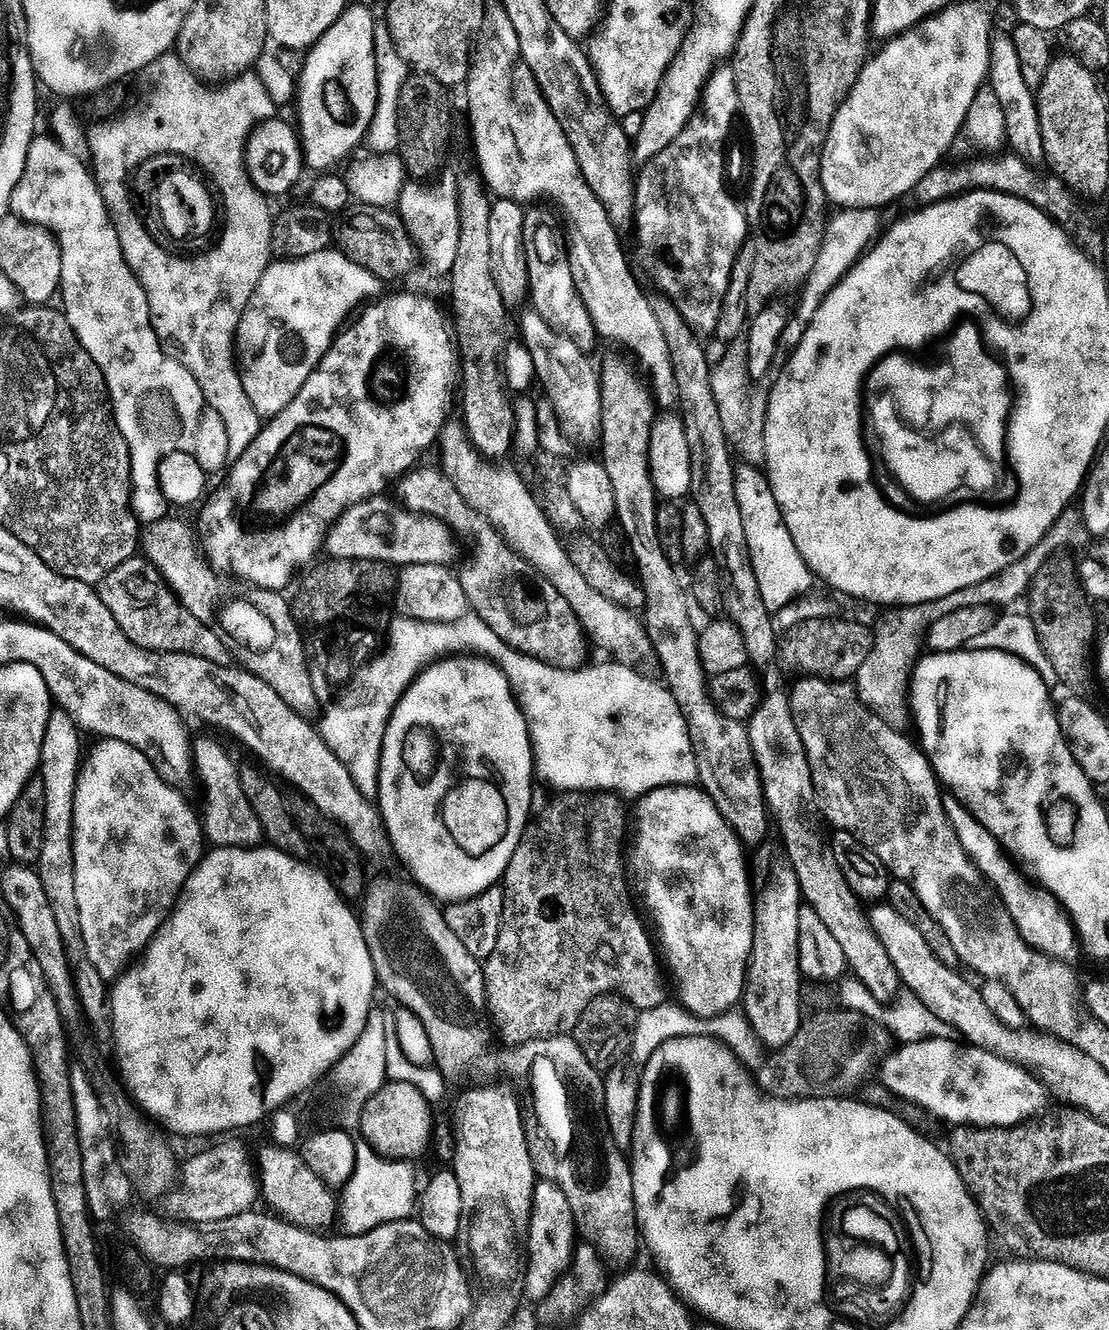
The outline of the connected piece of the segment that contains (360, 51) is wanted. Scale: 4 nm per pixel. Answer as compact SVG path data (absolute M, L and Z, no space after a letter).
M362 20L362 30L346 30L346 46L340 46L338 44L338 36L336 36L336 46L332 46L334 42L334 36L332 33L327 31L323 35L322 39L309 49L309 52L305 55L306 62L302 68L302 72L299 71L297 79L297 97L296 97L296 107L298 106L298 118L300 124L298 123L298 134L301 138L301 147L305 157L305 163L307 167L312 171L316 170L315 173L326 174L335 171L336 167L342 165L358 148L358 146L365 140L366 134L369 132L370 128L372 130L373 124L376 120L376 112L380 107L379 101L370 101L366 99L366 96L360 96L354 103L354 109L356 109L356 114L354 116L354 126L348 124L346 126L340 126L332 114L328 102L326 100L326 92L332 82L339 83L342 76L345 75L346 67L344 67L344 62L346 60L352 60L348 62L349 66L359 67L366 56L371 57L375 53L375 28L377 26L378 20Z

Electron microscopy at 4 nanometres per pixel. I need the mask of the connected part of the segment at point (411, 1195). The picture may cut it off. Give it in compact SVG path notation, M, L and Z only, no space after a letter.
M404 1160L387 1161L385 1174L378 1173L378 1168L374 1164L360 1162L356 1165L356 1173L351 1177L349 1183L344 1187L340 1198L340 1220L344 1224L345 1233L352 1236L360 1236L368 1233L380 1225L386 1225L394 1221L411 1219L418 1204L418 1192L416 1196L416 1174L411 1166Z

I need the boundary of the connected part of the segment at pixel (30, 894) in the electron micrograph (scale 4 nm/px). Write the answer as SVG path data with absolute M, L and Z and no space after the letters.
M13 863L4 872L3 900L12 908L22 934L30 946L33 959L41 964L44 977L53 989L69 983L68 960L64 957L64 935L58 930L58 918L50 898L46 894L44 876L35 867Z

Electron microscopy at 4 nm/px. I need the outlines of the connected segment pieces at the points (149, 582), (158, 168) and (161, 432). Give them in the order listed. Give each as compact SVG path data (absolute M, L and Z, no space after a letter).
M133 558L122 562L118 570L100 581L98 591L106 610L114 614L114 622L122 626L130 642L151 652L181 652L203 660L212 660L214 657L218 667L233 667L231 650L224 644L216 648L217 629L194 618L186 610L186 606L182 606L182 602L169 588L159 570L147 558Z
M184 154L182 158L144 158L144 160L140 160L130 172L124 175L125 178L130 178L130 180L126 182L126 192L144 194L144 208L146 208L144 212L148 212L150 232L154 234L154 238L156 238L156 242L158 242L158 244L154 244L154 246L162 246L162 248L166 250L166 256L170 256L170 258L174 258L174 260L178 260L178 262L206 262L206 258L214 258L214 254L222 248L224 238L226 238L226 232L228 232L228 214L230 214L230 210L228 210L228 198L226 198L226 194L224 194L224 188L220 186L218 176L216 176L212 170L202 168L200 164L202 164L202 162L198 162L198 160L196 160L194 156L190 156L190 154Z
M33 139L28 146L28 161L24 167L20 184L12 195L11 211L19 216L21 220L26 221L27 224L47 229L48 232L54 234L55 240L60 246L60 253L62 254L62 278L60 279L62 300L64 296L62 311L68 317L74 334L78 334L82 346L86 346L90 358L94 358L94 362L98 362L98 366L106 378L108 394L112 398L112 411L116 413L116 424L122 430L130 450L132 483L160 483L161 462L167 456L173 456L176 452L178 454L190 454L209 474L215 474L215 472L222 470L224 472L230 464L226 426L219 414L213 408L208 407L208 401L204 398L202 386L194 378L194 374L190 374L190 370L186 370L186 366L182 366L175 356L168 355L168 352L164 349L164 341L158 338L158 334L152 325L152 310L148 301L148 294L142 286L142 282L134 278L133 272L122 254L122 245L116 244L116 232L112 232L112 228L108 228L108 216L104 216L104 208L100 208L100 196L96 196L96 188L92 188L92 180L88 180L88 172L84 172L84 168L80 168L80 164L76 164L76 160L72 160L72 156L68 156L68 152L60 152L60 148L56 148L54 144L49 144L47 141L38 142Z

